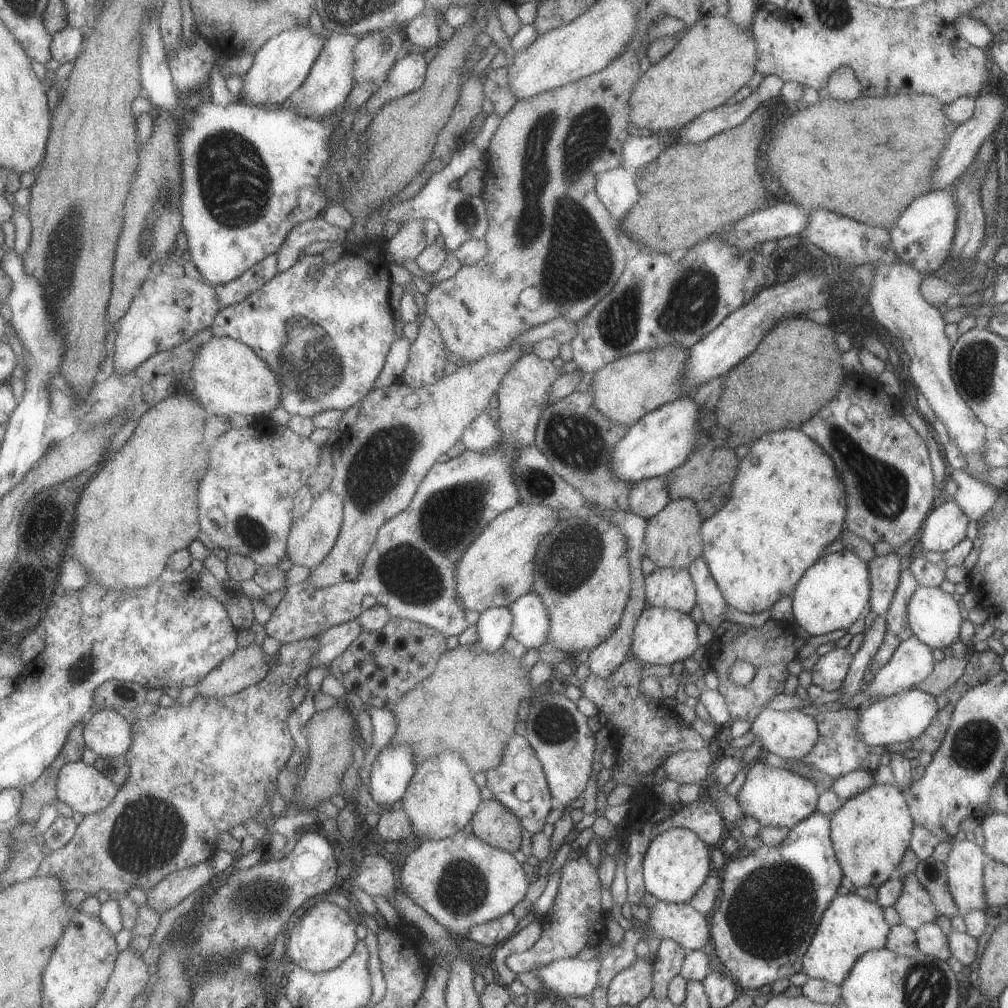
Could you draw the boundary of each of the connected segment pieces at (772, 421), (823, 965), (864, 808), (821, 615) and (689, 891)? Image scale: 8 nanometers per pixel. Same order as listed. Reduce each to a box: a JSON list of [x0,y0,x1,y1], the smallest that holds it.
[[715,316,848,449],[803,891,890,986],[831,784,915,889],[792,550,870,634],[643,827,712,903]]

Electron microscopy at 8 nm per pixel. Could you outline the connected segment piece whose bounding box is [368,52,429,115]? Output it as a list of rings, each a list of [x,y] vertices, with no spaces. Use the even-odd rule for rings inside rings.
[[[415,52],[396,63],[388,82],[382,90],[374,94],[369,100],[373,115],[386,103],[396,98],[404,98],[417,90],[422,90],[428,82],[429,64],[423,52]]]

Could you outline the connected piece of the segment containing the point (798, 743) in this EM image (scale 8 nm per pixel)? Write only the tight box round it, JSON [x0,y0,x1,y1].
[750,707,820,761]

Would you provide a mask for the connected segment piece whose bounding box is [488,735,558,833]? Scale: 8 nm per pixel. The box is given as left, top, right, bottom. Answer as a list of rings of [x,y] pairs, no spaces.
[[[526,735],[514,736],[510,740],[502,766],[489,770],[488,779],[488,787],[493,791],[494,798],[511,808],[512,812],[516,812],[526,830],[534,833],[544,830],[544,826],[548,824],[548,816],[558,803],[553,795],[543,760],[540,760],[538,752]]]

